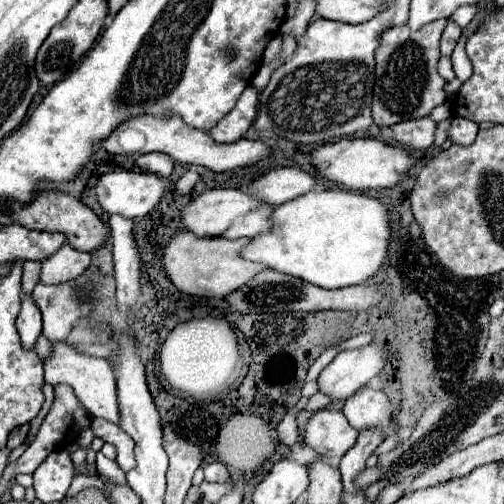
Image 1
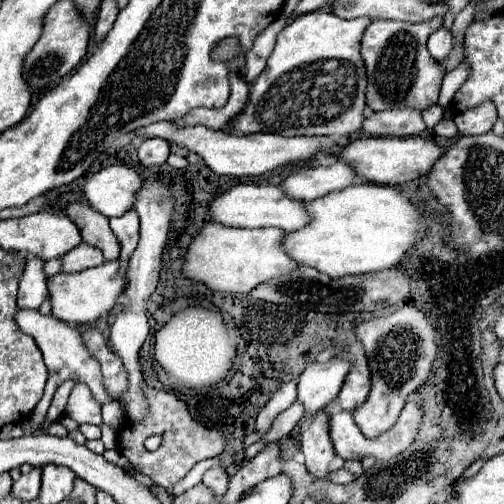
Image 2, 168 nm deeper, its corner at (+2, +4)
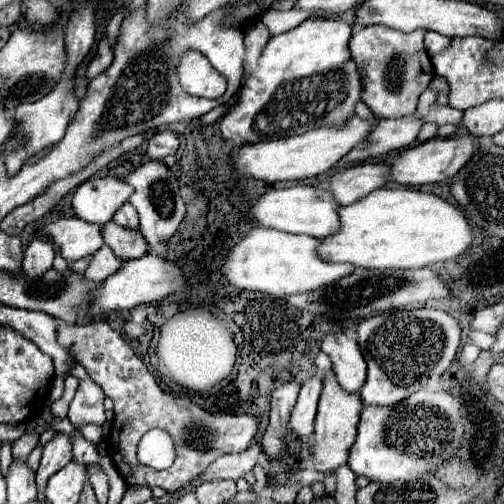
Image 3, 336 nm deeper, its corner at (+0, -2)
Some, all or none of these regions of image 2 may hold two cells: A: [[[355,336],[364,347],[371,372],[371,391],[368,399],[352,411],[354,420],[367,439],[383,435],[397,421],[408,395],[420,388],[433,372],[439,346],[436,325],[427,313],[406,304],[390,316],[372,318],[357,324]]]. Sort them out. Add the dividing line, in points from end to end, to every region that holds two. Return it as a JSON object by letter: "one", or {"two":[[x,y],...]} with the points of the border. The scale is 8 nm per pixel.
{"A":"one"}

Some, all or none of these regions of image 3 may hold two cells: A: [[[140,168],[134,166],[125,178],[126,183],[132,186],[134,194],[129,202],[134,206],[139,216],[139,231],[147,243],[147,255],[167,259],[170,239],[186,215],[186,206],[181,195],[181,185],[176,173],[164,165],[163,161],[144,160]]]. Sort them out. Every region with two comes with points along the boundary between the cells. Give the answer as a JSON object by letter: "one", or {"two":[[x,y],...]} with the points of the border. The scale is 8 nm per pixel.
{"A":"one"}

